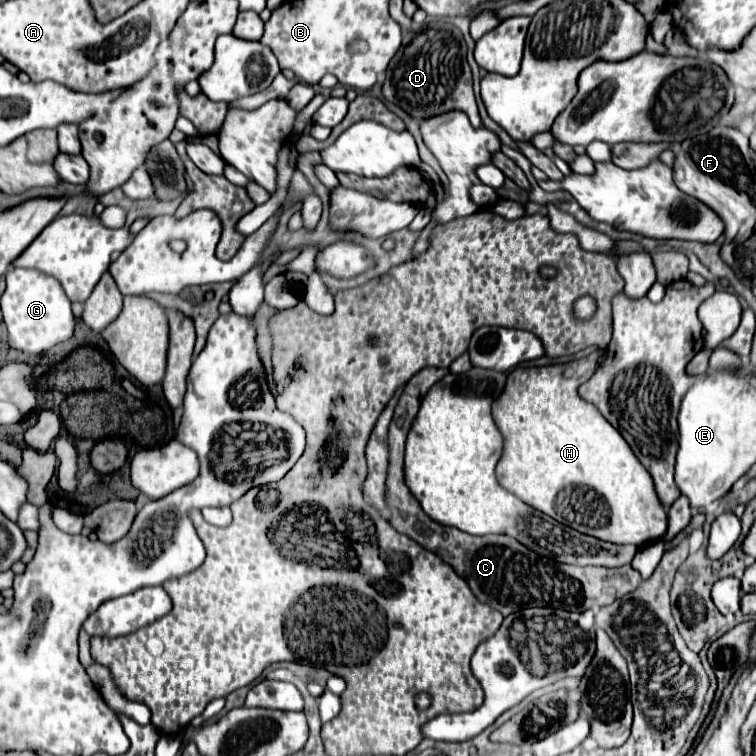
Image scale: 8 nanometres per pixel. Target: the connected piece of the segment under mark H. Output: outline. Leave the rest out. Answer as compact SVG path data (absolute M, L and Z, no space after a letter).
M603 350L583 360L551 366L517 366L507 374L505 388L491 404L491 416L503 436L503 452L495 468L497 482L535 510L601 540L615 544L643 544L663 536L667 512L657 500L653 480L643 464L633 456L623 436L597 412L597 408L577 396L577 388L593 376L603 360Z

